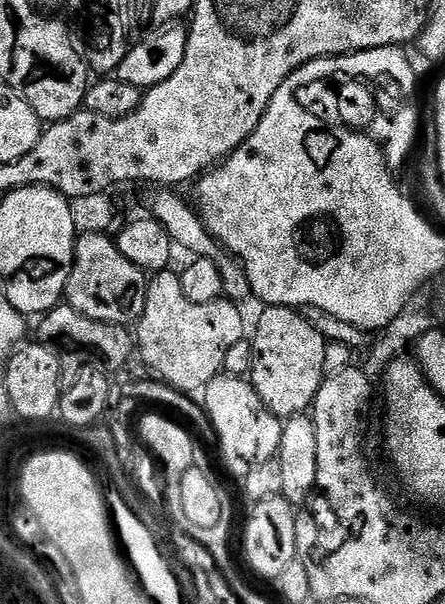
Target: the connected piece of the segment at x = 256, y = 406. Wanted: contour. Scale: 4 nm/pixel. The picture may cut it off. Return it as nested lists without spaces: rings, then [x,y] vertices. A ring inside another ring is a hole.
[[[215,377],[202,390],[201,405],[215,429],[219,453],[228,471],[236,479],[247,477],[249,471],[253,471],[253,467],[261,467],[261,463],[269,463],[278,458],[283,421],[265,408],[261,403],[261,395],[257,395],[247,377]]]

